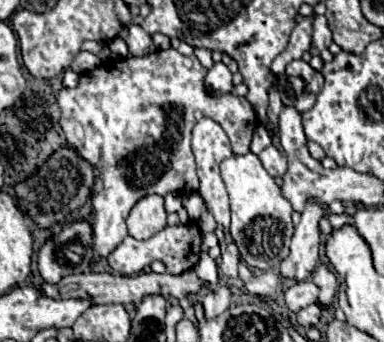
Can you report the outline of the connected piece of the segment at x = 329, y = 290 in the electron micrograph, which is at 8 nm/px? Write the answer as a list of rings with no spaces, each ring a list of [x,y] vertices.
[[[316,267],[314,275],[312,275],[314,285],[320,289],[318,293],[318,305],[320,307],[330,307],[338,289],[338,281],[334,277],[334,273],[330,273],[326,267]]]

